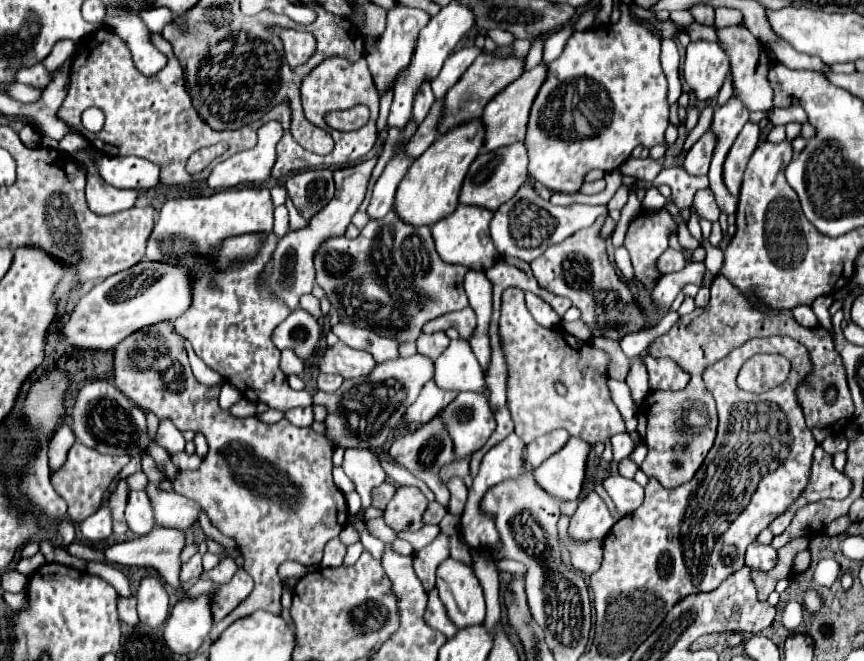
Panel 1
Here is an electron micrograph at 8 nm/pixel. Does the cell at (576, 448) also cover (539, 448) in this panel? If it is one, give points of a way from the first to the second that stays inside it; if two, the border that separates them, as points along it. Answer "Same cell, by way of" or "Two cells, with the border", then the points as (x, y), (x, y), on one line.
Two cells, with the border (534, 469), (538, 468), (555, 452), (561, 450), (569, 441), (570, 436)

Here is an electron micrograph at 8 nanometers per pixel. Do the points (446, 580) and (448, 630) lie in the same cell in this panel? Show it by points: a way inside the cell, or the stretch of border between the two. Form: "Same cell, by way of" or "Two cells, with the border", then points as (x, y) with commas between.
Two cells, with the border (436, 587), (441, 602), (445, 604), (449, 618), (451, 618), (453, 624), (458, 629)

